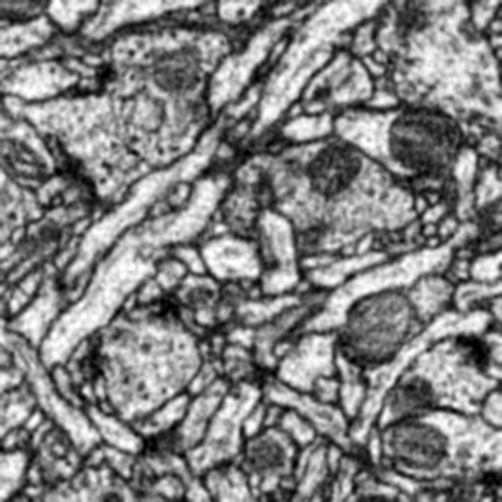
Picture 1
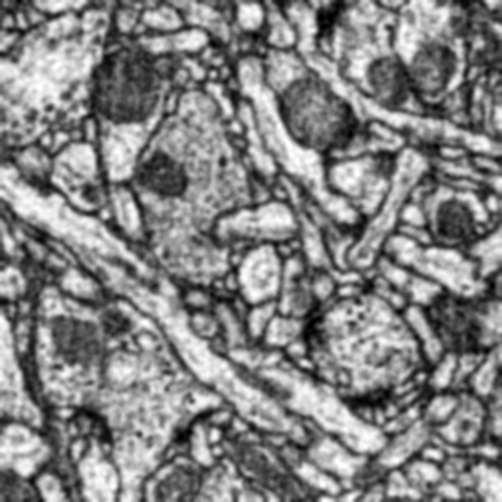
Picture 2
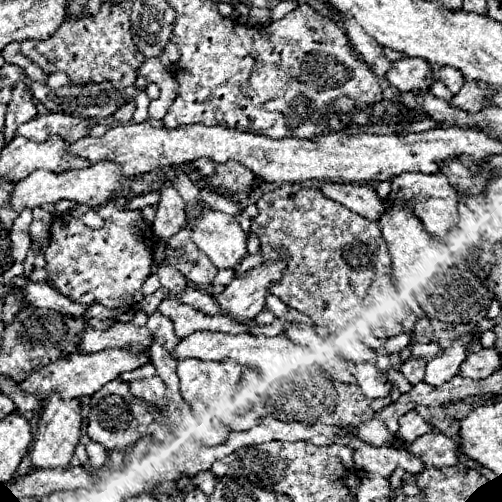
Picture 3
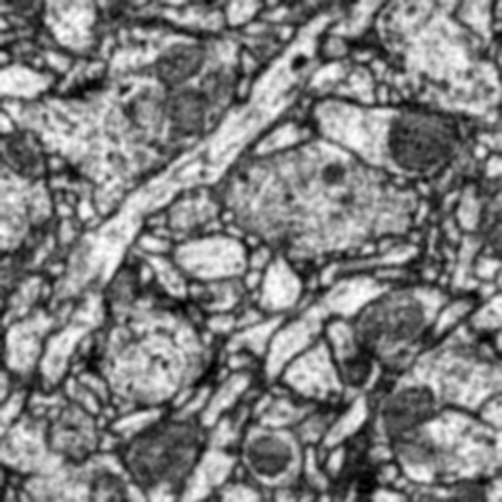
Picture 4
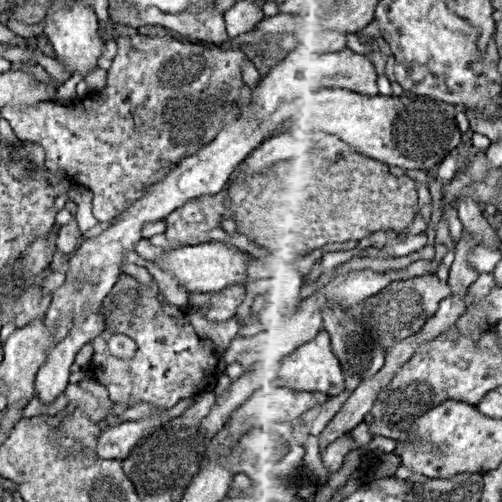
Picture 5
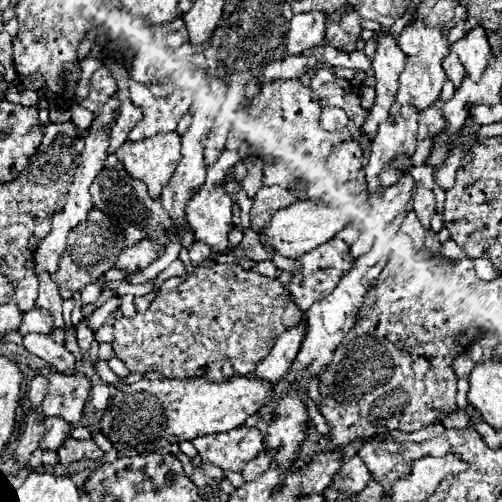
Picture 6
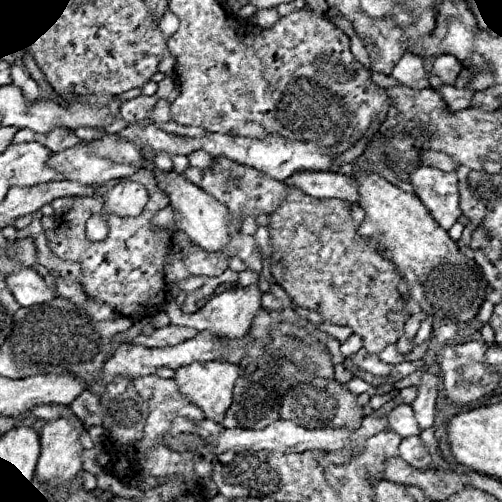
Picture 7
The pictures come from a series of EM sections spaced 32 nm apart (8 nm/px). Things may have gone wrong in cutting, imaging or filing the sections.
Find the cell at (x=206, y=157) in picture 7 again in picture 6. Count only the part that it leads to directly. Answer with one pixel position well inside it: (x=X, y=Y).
(x=361, y=245)

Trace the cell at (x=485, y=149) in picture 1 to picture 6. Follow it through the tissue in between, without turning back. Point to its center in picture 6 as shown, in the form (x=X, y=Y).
(x=70, y=450)

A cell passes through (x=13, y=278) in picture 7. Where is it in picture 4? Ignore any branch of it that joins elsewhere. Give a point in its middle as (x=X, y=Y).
(x=122, y=431)

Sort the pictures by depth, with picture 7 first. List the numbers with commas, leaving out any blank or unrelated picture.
7, 6, 5, 4, 3, 2, 1

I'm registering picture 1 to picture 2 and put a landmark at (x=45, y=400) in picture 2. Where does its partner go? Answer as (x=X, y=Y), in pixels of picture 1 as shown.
(x=119, y=34)

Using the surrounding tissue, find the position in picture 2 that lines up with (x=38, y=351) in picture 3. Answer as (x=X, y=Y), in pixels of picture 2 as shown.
(x=471, y=314)

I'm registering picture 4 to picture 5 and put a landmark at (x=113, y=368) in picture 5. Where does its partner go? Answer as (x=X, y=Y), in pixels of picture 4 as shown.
(x=113, y=360)

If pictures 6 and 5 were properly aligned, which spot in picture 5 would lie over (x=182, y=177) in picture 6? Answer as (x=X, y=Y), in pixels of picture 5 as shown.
(x=291, y=342)

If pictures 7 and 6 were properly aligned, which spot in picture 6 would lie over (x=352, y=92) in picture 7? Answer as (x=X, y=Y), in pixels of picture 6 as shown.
(x=358, y=413)

